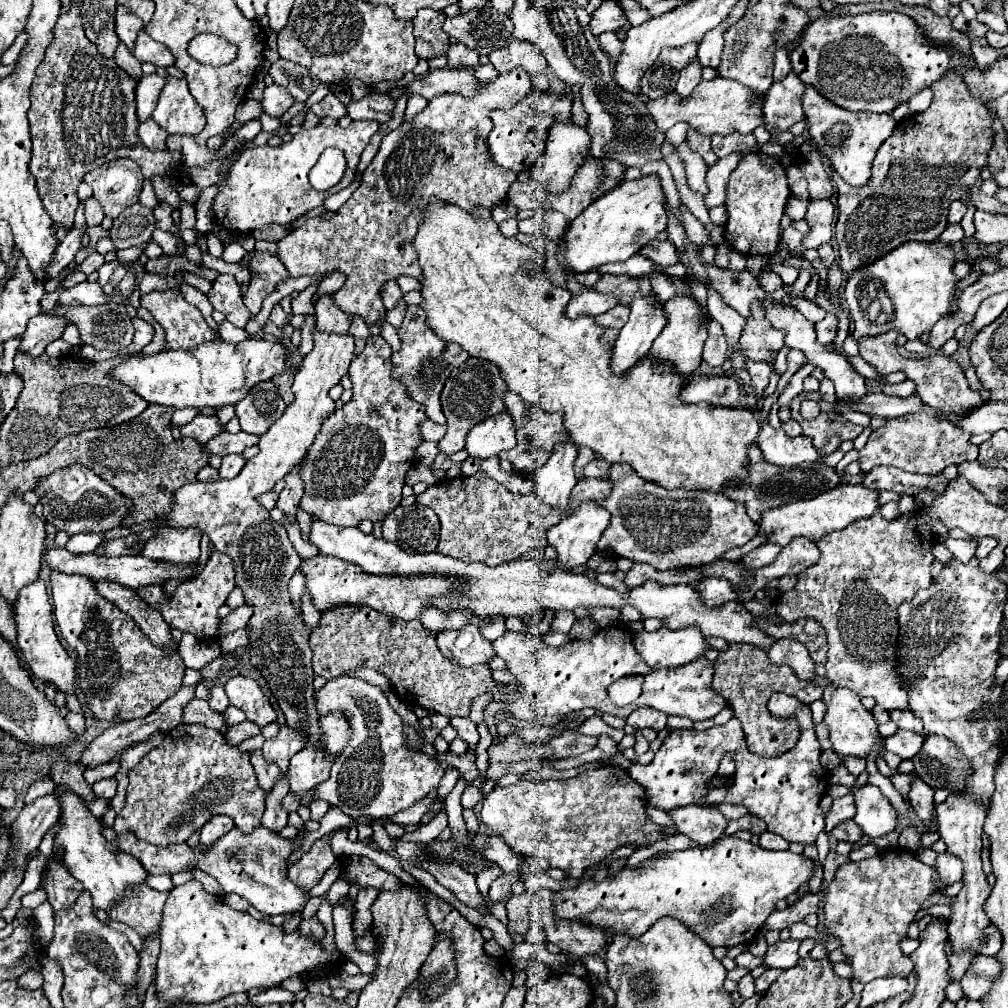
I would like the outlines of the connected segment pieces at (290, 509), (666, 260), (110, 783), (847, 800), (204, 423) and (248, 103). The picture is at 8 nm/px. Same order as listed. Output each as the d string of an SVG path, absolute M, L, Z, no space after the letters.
M298 464L292 472L288 472L288 476L284 476L286 486L284 486L284 490L280 492L280 500L278 500L278 504L276 504L282 512L288 514L290 520L294 520L294 516L296 516L296 506L298 506L300 498L304 496L304 482L300 480L300 466L302 466L302 464Z
M652 240L648 242L644 248L640 248L640 254L650 258L656 266L664 268L668 264L676 264L678 262L678 254L672 242L662 242L662 240Z
M106 778L106 780L100 780L100 782L96 782L94 786L94 794L100 798L114 798L114 794L116 794L116 788L118 788L118 782L116 782L116 778Z
M844 796L844 798L838 798L832 802L832 808L830 808L830 814L826 816L826 832L830 832L836 824L840 824L842 820L848 820L848 818L854 818L856 814L856 808L854 808L854 796Z
M198 414L190 424L182 426L182 436L190 436L196 442L208 442L212 436L218 436L224 432L224 424L216 416L202 416Z
M252 98L242 100L240 106L238 106L238 110L236 110L236 118L238 120L236 120L234 128L240 128L244 122L248 122L252 118L260 118L260 114L262 114L262 106L260 106L258 100L252 100Z

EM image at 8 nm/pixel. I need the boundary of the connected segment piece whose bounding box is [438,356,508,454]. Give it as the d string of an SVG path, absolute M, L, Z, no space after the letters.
M468 358L460 368L454 368L444 384L442 390L442 408L444 408L444 416L446 416L446 434L444 438L438 442L440 452L444 454L452 454L464 448L466 442L466 434L472 430L472 426L488 420L490 416L502 414L506 410L502 396L508 392L508 386L504 384L502 376L500 376L500 368L496 368L496 364L492 364L490 360L476 360L476 358Z

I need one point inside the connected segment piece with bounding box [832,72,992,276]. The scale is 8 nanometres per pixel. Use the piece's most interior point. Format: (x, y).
(922, 167)

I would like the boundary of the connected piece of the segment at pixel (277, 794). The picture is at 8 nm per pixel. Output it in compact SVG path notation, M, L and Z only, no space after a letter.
M282 776L280 782L276 784L276 788L266 798L266 812L264 812L264 818L262 818L264 828L268 828L272 832L280 832L288 824L289 813L280 808L280 800L286 794L288 794L288 782Z

